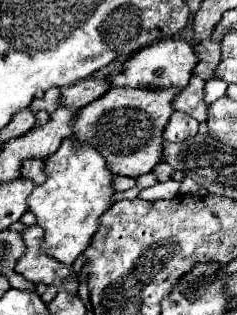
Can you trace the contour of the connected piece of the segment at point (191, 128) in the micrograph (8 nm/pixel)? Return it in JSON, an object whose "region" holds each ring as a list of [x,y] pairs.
{"region":[[[175,111],[171,120],[165,126],[165,140],[169,142],[183,142],[198,133],[199,122],[185,113]]]}

